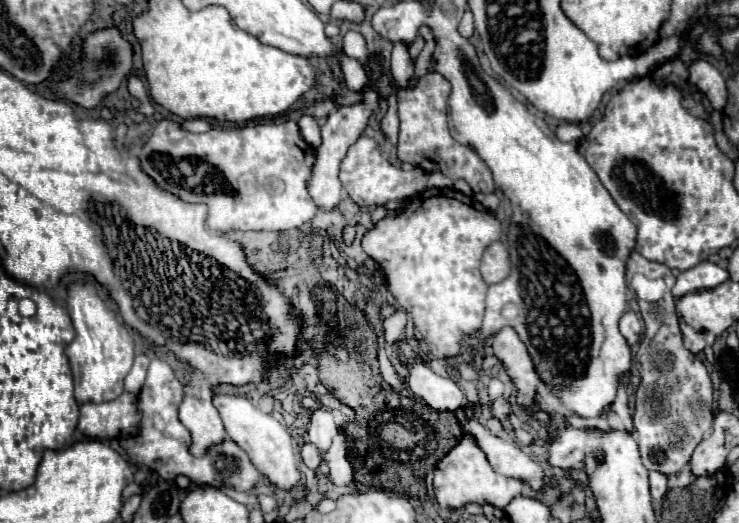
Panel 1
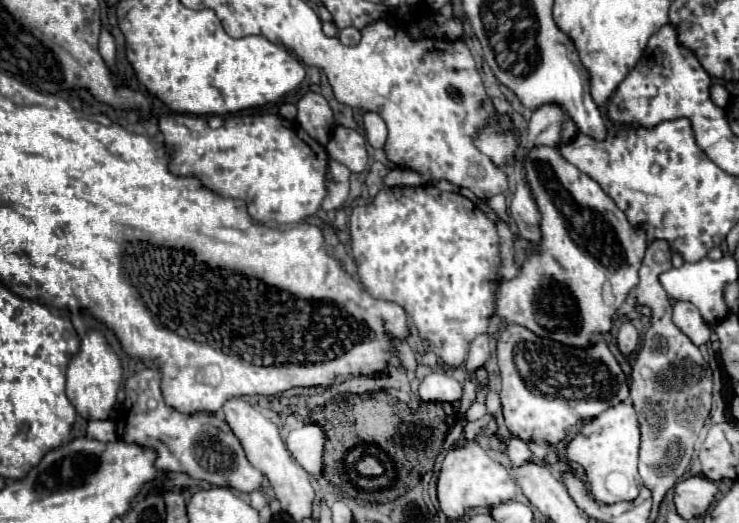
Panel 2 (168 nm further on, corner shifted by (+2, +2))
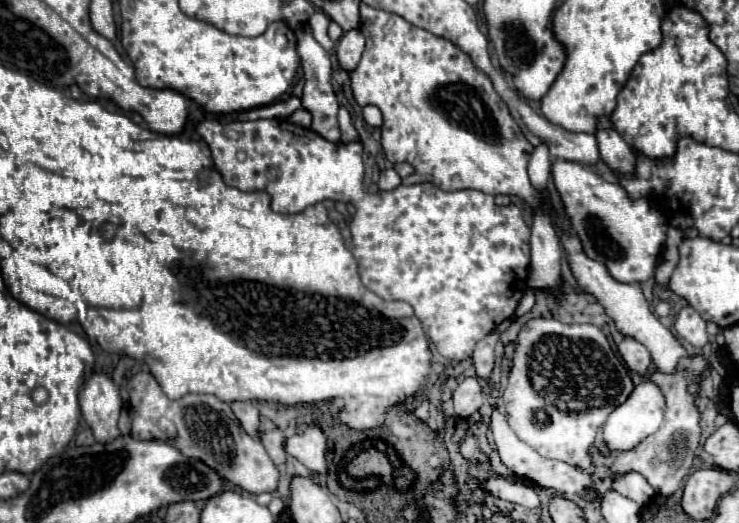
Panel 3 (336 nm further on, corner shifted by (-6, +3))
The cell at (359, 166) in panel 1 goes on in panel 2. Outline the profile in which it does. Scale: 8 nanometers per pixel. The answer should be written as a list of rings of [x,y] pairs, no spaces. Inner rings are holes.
[[[344,126],[344,130],[336,130],[334,134],[340,134],[338,138],[334,136],[328,144],[328,152],[330,152],[330,158],[336,158],[338,162],[342,162],[344,166],[348,166],[354,174],[362,174],[368,170],[368,150],[366,150],[366,140],[362,134],[358,134],[356,130],[350,130]]]

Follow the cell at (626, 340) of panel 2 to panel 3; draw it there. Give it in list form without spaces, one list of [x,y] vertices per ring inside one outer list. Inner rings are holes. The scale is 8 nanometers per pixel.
[[[624,337],[622,343],[618,345],[618,353],[622,355],[624,363],[636,371],[638,375],[648,375],[648,371],[652,369],[652,361],[650,361],[650,353],[646,351],[646,347],[630,337]]]

